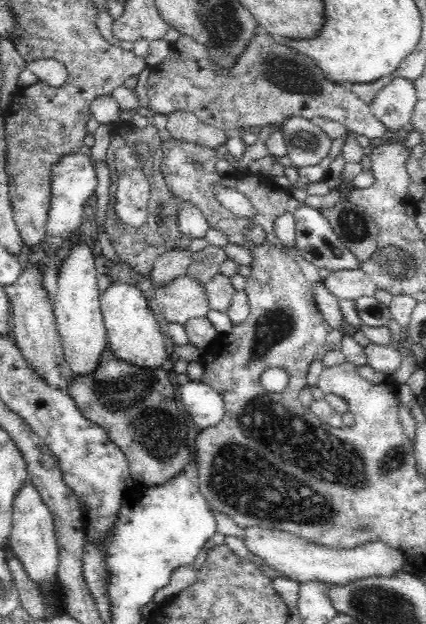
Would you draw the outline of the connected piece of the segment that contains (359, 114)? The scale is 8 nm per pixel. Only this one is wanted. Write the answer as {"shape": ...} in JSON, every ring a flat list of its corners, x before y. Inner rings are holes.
{"shape":[[258,29,258,43,250,41,254,47,250,51,244,51,246,55,236,61,236,65,229,71,219,71,207,57,205,46,195,43,193,39,184,35,171,44,168,55,162,59,156,67,151,67,149,78,147,79,147,96,149,105,156,114,172,113,172,111,182,110,193,113,202,123,206,123,219,130,226,129,249,129,251,126,262,127,275,123,284,123,290,118,306,118,311,120,314,117,331,119,336,123,341,123,348,132,357,135,366,135,369,139,382,137,387,133,387,127,374,117,371,104,363,102,346,83,332,83,327,81,321,69,307,57,298,57,288,47,276,43,270,39,270,35]]}

